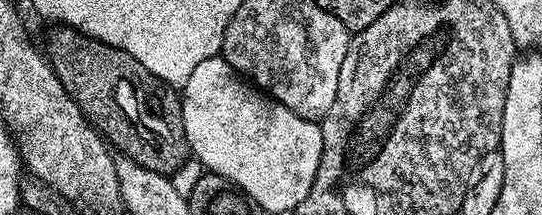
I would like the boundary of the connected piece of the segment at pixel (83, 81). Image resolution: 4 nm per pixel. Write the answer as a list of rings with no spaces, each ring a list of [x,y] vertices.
[[[67,25],[51,29],[54,30],[46,37],[44,56],[50,62],[56,79],[60,79],[64,91],[70,93],[90,124],[103,138],[108,139],[109,144],[111,141],[116,148],[122,149],[118,150],[121,156],[131,157],[136,163],[140,163],[140,167],[148,167],[148,171],[153,173],[157,173],[159,169],[170,169],[173,174],[177,174],[181,165],[190,157],[187,133],[182,131],[182,99],[179,90],[169,89],[147,62],[133,60],[116,49],[104,48],[102,42],[83,37],[80,31]]]

